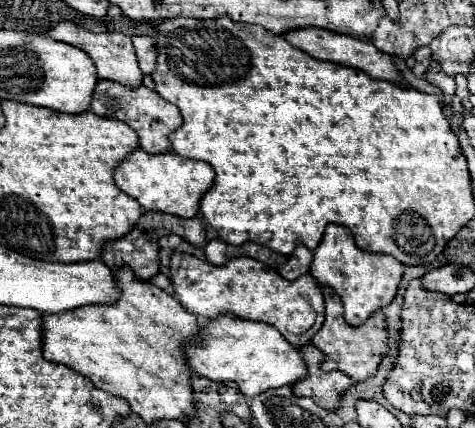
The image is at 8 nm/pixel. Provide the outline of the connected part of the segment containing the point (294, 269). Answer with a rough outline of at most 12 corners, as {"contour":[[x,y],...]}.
{"contour":[[297,247],[279,267],[281,277],[293,279],[309,273],[313,251]]}

